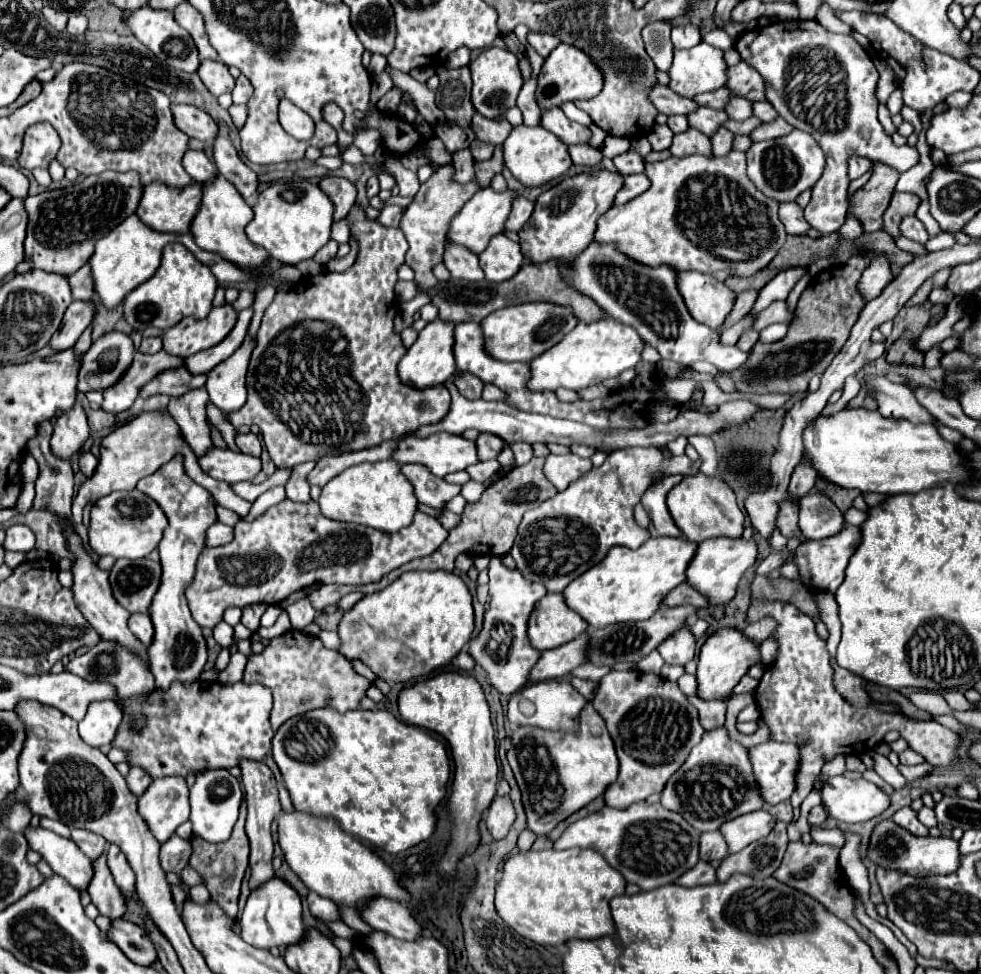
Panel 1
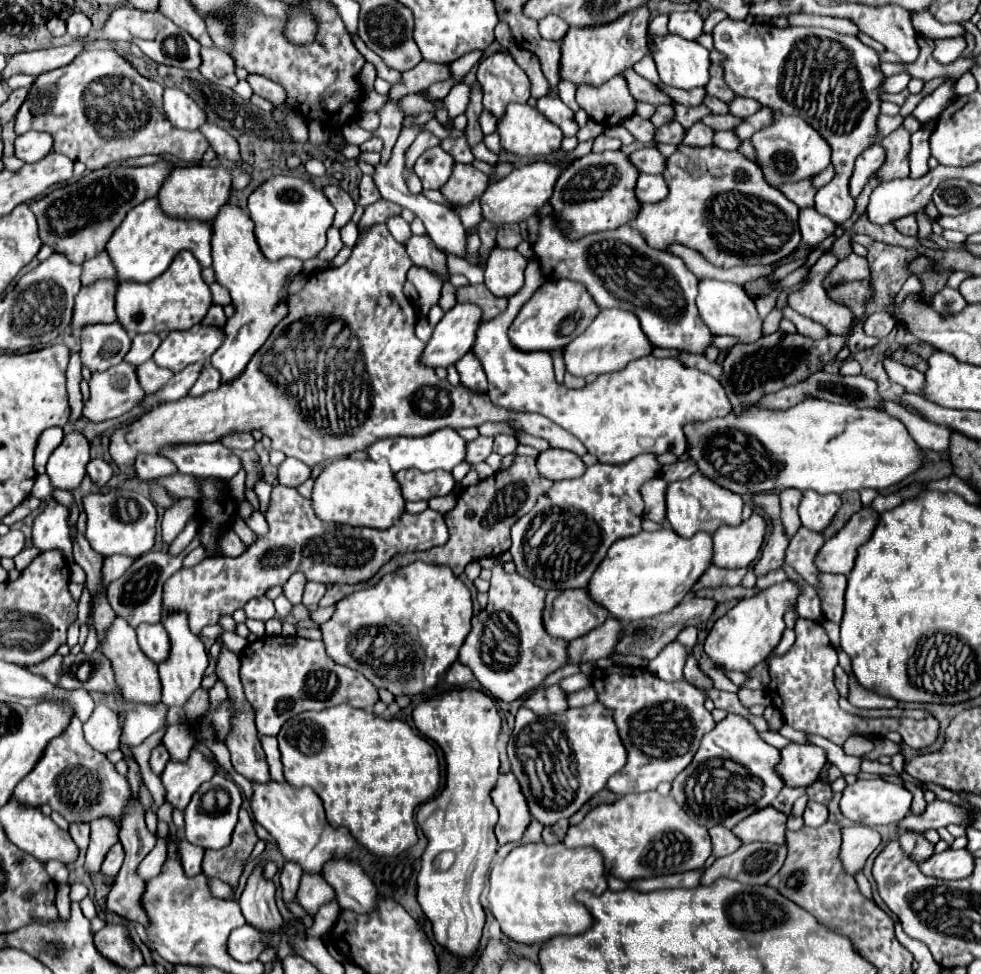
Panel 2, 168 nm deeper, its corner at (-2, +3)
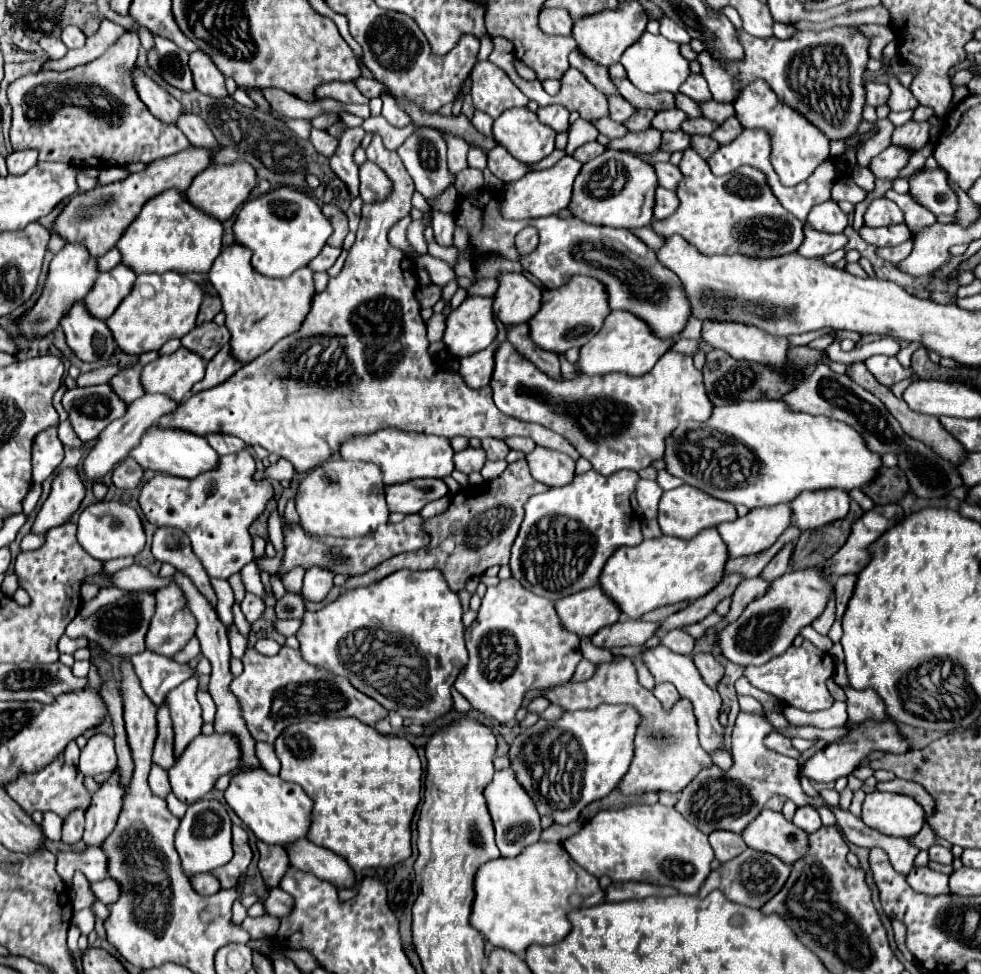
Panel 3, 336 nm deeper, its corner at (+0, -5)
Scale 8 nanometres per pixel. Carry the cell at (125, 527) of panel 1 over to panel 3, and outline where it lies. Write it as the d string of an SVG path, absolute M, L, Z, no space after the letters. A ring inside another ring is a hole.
M95 502L87 506L79 514L77 522L77 540L83 546L83 550L95 559L108 561L126 556L137 556L145 548L145 528L139 512L123 502Z

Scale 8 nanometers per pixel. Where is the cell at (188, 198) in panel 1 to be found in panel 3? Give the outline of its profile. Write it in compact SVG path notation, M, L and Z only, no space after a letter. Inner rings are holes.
M235 162L235 164L227 164L227 166L213 166L213 168L207 168L205 172L197 174L193 178L191 186L183 194L195 208L199 208L205 214L223 222L223 220L231 218L233 212L247 200L247 196L255 184L257 184L257 180L255 180L253 168L249 168L249 164L245 164L245 162Z

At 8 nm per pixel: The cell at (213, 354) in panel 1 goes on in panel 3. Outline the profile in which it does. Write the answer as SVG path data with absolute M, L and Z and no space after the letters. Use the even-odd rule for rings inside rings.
M145 394L143 398L135 400L133 404L129 404L125 416L121 416L119 420L113 420L97 438L97 444L93 446L93 450L89 452L89 456L85 458L83 470L91 480L101 480L117 462L125 460L129 456L129 452L139 444L139 438L151 428L151 424L155 424L161 416L175 412L179 406L177 400L169 400L169 396L165 394Z

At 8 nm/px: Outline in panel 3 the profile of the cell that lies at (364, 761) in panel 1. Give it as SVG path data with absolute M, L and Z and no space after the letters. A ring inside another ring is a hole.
M347 716L293 724L275 740L275 752L281 760L279 776L287 782L297 782L315 802L313 824L307 838L313 844L343 856L355 870L357 884L355 888L340 890L340 901L350 900L357 895L363 868L389 868L411 856L411 820L417 804L421 802L421 760L413 744L399 736L379 734L373 726Z

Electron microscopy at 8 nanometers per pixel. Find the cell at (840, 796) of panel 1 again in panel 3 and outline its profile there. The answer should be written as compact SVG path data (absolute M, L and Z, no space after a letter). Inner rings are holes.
M873 790L863 802L861 820L887 836L915 836L923 826L923 808L909 796Z

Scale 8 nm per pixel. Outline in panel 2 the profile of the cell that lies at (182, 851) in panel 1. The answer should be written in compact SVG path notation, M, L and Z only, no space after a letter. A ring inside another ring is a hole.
M181 840L179 854L181 854L181 862L187 876L201 874L201 848L199 846L193 846L187 840Z

